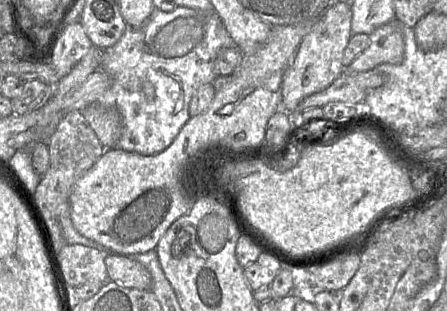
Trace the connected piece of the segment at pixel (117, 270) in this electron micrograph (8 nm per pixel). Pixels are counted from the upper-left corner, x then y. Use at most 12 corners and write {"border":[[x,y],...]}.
{"border":[[107,253],[109,281],[151,290],[152,278],[131,257]]}

